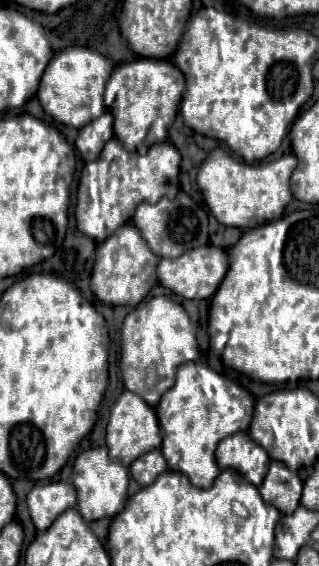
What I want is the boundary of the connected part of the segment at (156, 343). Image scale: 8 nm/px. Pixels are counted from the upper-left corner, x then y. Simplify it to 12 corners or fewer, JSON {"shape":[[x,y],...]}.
{"shape":[[168,296],[122,324],[122,380],[156,406],[182,362],[194,326]]}

